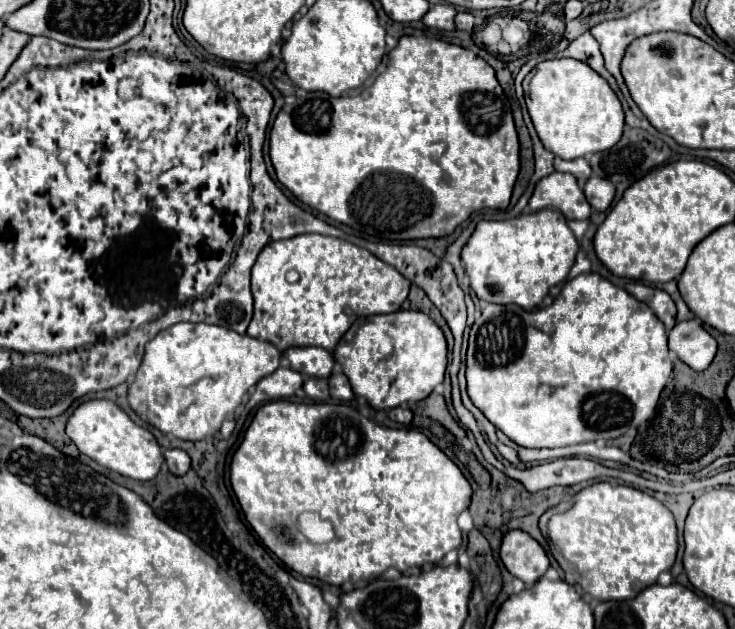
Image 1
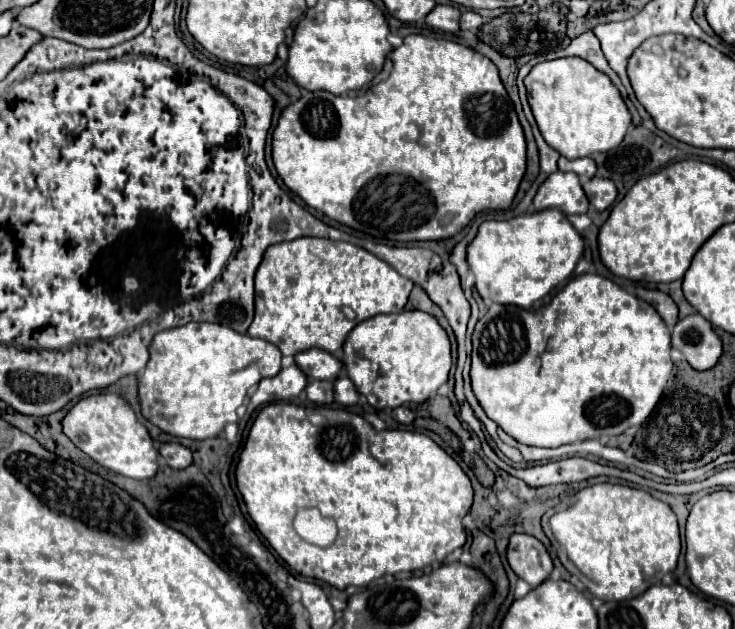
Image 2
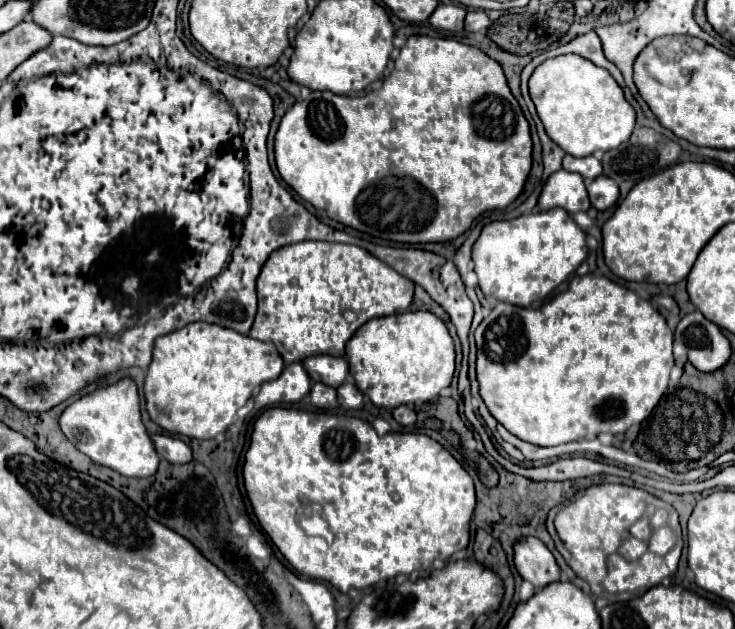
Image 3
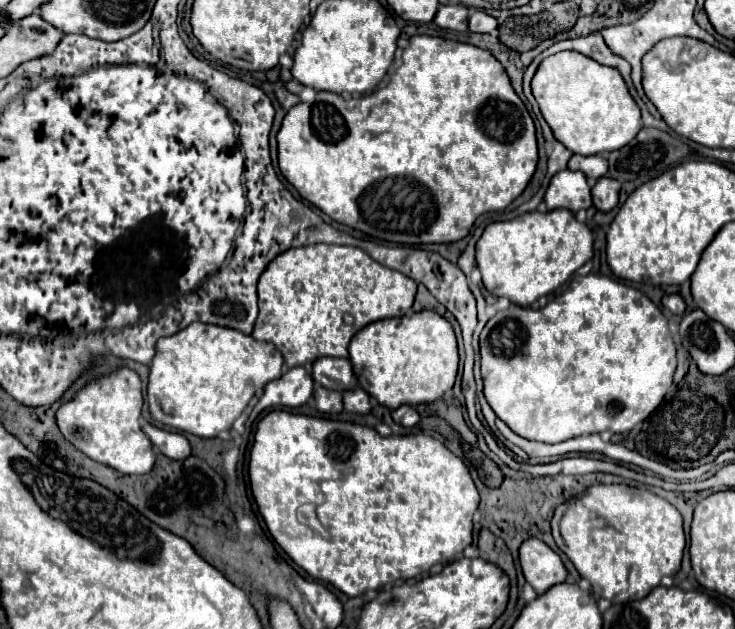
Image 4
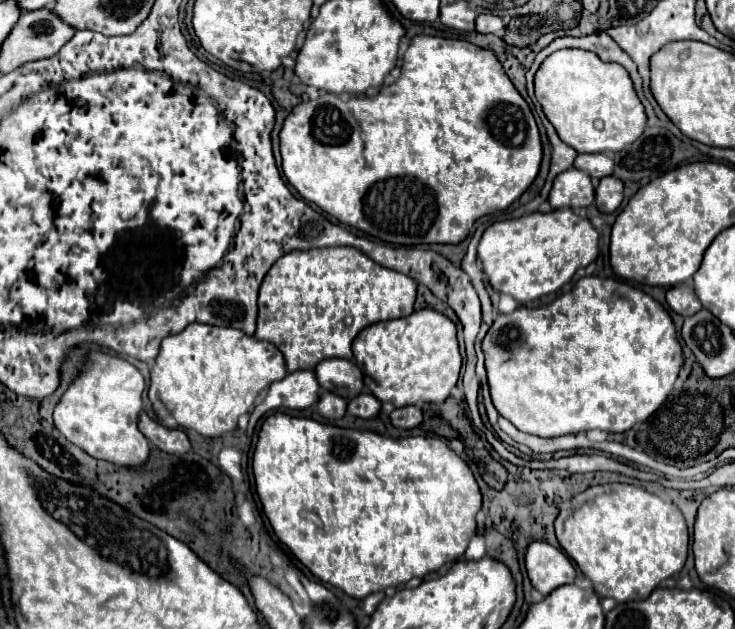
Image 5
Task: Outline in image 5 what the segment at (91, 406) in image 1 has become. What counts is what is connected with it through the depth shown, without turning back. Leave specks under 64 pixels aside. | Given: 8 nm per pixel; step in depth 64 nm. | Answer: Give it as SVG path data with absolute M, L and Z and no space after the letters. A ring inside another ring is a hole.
M92 352L80 378L76 378L54 408L54 424L68 442L98 460L108 460L112 464L144 464L150 446L148 438L138 430L142 392L144 378L130 362L118 356Z

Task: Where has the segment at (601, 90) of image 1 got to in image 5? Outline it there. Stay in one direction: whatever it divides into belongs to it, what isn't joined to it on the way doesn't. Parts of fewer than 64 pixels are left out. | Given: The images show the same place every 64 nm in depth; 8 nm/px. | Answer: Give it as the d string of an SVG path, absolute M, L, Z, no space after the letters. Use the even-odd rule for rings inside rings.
M574 48L550 54L534 76L534 94L560 140L580 154L624 150L646 128L644 106L634 92L628 72L620 64L602 62L586 50Z

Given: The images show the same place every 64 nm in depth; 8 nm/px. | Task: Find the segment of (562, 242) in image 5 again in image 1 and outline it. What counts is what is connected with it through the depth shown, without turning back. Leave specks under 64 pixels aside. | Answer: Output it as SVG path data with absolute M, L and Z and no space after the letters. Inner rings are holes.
M538 210L534 214L522 214L510 220L480 220L460 256L470 278L470 288L480 300L492 304L516 304L524 310L532 310L542 302L552 286L566 280L576 252L578 242L566 224L566 218L558 210Z

